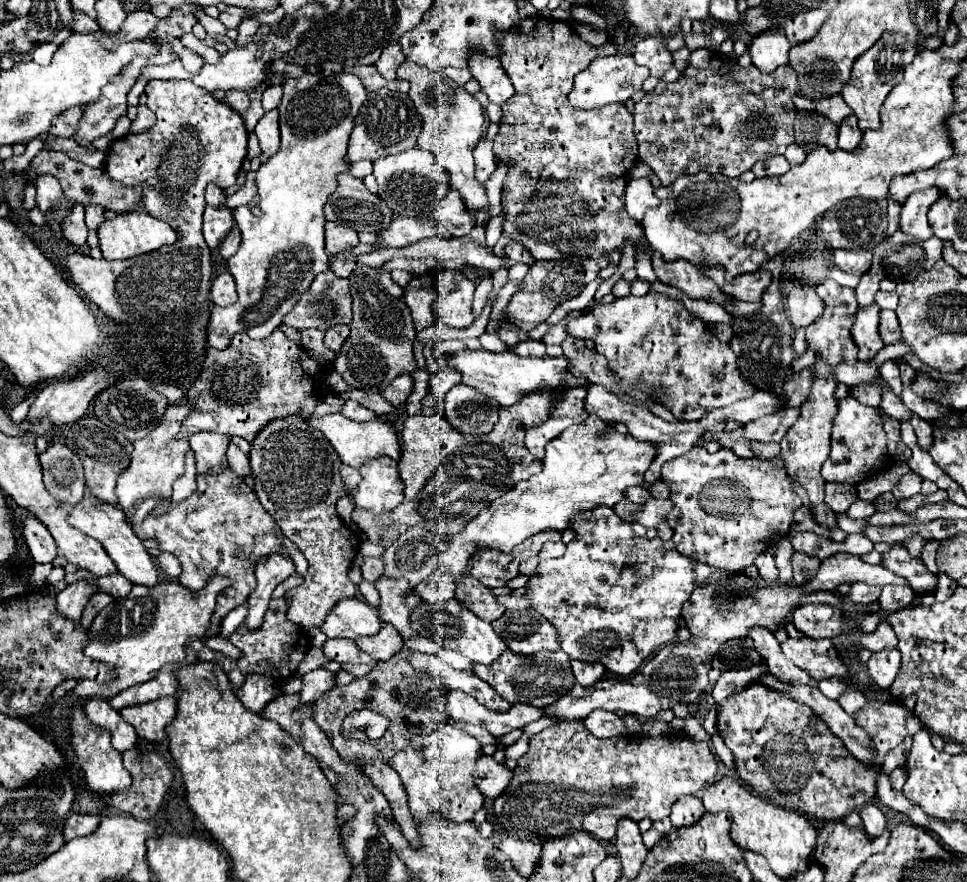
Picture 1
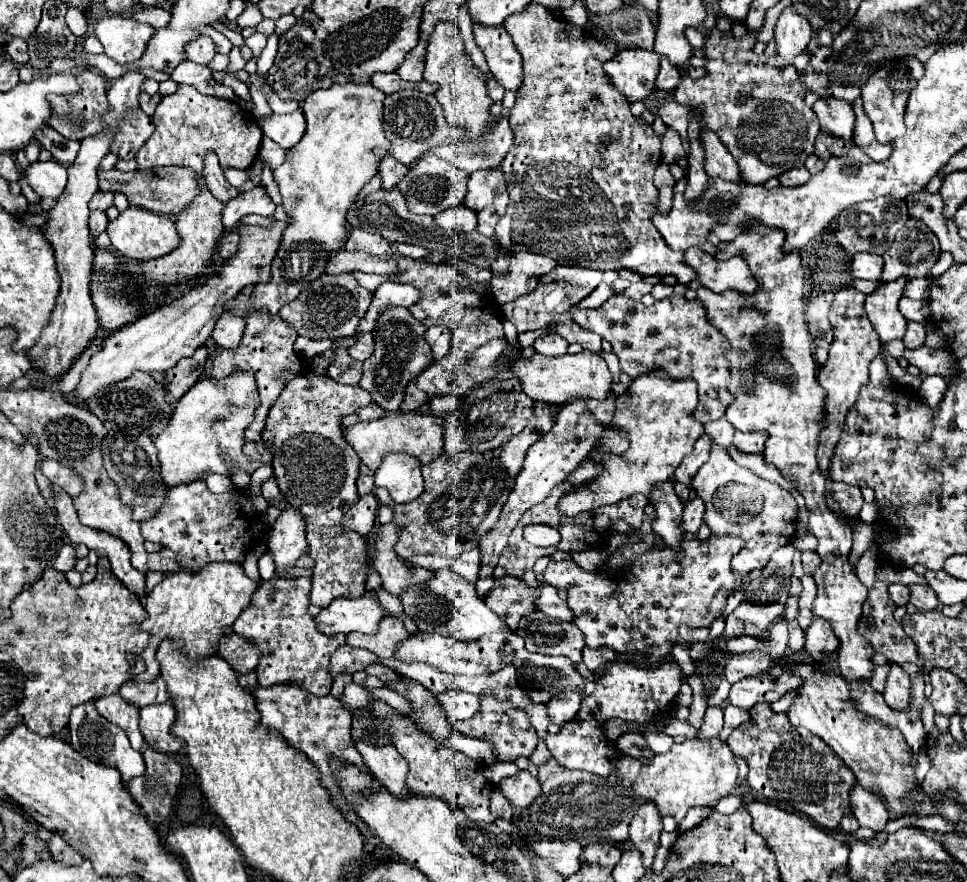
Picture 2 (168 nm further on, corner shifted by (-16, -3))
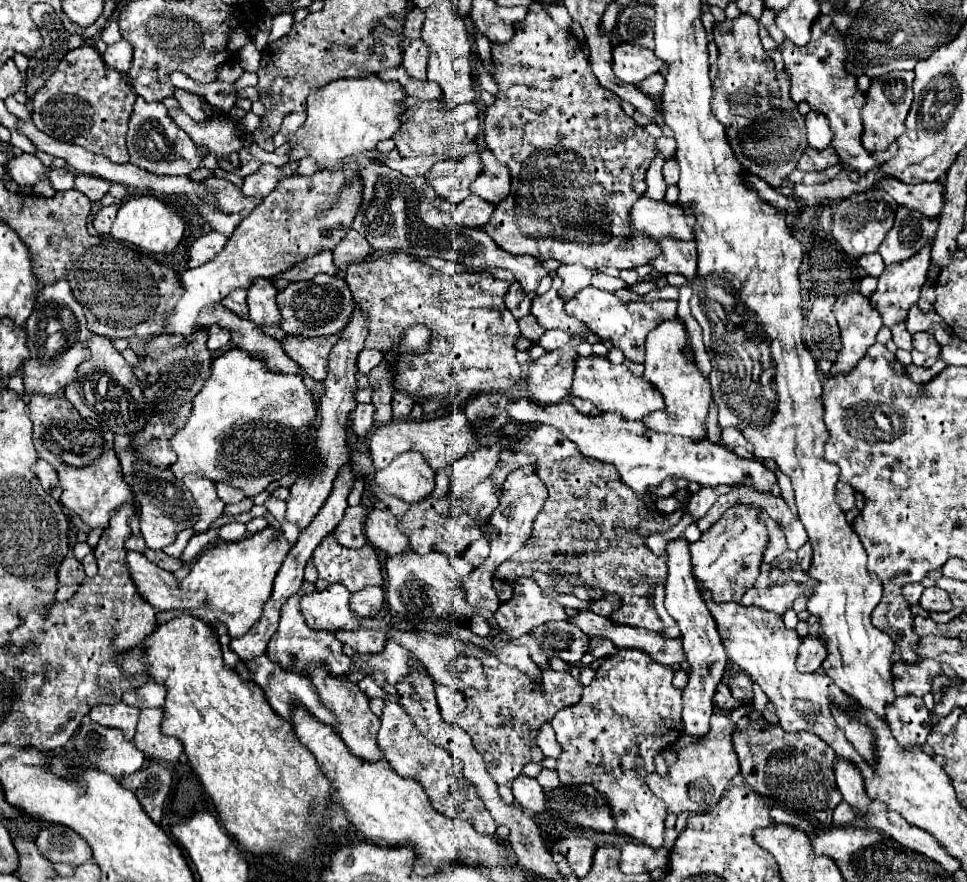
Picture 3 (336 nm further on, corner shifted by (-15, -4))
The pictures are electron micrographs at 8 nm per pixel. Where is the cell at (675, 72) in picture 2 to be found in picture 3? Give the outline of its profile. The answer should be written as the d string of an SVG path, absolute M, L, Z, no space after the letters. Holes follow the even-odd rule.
M661 73L649 75L647 79L643 79L643 83L635 83L635 87L649 97L659 97L663 91L663 75Z

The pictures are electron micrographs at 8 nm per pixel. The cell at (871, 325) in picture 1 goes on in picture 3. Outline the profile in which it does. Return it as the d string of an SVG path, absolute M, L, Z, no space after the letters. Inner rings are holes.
M923 247L923 251L919 251L919 255L913 255L911 259L905 259L903 263L891 263L885 267L883 275L879 277L877 289L871 295L871 305L881 313L883 323L887 327L903 323L907 319L907 311L913 305L917 305L917 301L921 297L921 287L927 281L929 257L931 257L931 247Z

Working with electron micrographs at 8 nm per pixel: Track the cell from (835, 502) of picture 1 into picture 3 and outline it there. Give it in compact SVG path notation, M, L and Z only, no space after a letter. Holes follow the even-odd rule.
M843 481L837 483L837 503L843 511L849 511L855 507L855 491L849 483L843 483Z

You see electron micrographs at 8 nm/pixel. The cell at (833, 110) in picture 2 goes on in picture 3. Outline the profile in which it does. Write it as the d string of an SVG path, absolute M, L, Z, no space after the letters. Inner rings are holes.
M809 111L805 115L805 127L807 127L807 143L813 149L825 149L831 145L833 139L833 131L827 123L827 117L817 113L817 111Z

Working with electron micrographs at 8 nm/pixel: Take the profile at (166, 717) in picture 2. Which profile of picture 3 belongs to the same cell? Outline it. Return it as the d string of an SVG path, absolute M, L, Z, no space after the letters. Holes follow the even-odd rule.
M143 709L139 715L139 723L137 723L137 733L135 733L135 747L139 751L143 751L145 755L159 759L159 761L167 761L167 763L177 763L179 755L183 753L183 747L179 743L179 739L173 737L165 737L159 731L163 719L163 711L161 709Z

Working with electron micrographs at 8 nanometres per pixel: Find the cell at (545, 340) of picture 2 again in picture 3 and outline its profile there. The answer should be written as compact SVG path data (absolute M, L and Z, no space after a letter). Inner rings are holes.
M551 329L551 331L545 331L545 333L543 333L543 337L541 337L541 341L539 341L539 343L541 343L547 351L555 351L555 349L559 349L561 345L565 345L565 343L567 343L567 339L571 339L571 335L569 335L569 333Z

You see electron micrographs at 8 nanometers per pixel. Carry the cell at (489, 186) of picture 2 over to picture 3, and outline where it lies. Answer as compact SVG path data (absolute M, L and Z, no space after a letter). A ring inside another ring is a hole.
M489 149L481 153L481 159L485 163L485 169L477 177L477 181L471 185L471 191L473 195L487 199L489 203L499 203L509 195L511 173L507 171L507 167L503 167L503 163L495 159L495 155Z

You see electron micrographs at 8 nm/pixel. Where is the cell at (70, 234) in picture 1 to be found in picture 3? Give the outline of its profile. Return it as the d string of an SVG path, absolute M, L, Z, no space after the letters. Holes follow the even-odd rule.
M109 205L109 207L101 207L101 209L97 211L95 221L93 221L97 233L105 235L105 233L111 231L111 225L113 225L113 219L115 219L117 209L119 209L119 205Z

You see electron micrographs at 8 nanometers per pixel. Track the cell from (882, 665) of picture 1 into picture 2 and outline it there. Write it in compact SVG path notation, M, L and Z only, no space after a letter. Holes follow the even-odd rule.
M890 664L890 674L884 688L884 700L894 710L904 710L910 704L910 682L902 666Z

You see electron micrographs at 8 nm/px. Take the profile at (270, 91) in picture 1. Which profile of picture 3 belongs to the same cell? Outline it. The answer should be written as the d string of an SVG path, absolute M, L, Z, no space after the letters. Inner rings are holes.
M287 11L287 13L277 13L277 15L271 15L271 37L269 37L269 43L277 41L279 37L287 35L291 31L291 25L293 25L293 11Z

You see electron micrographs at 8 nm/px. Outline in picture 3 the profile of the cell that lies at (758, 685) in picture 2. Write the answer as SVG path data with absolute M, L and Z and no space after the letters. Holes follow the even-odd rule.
M719 683L717 691L715 691L715 707L721 709L721 711L733 711L733 709L737 709L739 705L741 705L741 701L737 701L737 699L731 695L729 687L727 687L725 683Z

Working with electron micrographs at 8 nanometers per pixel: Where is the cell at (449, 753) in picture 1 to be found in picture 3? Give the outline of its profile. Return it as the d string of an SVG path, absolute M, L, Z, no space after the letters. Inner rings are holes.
M395 701L385 703L381 715L381 727L377 733L377 743L397 775L413 777L423 785L435 811L451 819L465 819L479 833L495 835L497 823L495 819L491 819L491 815L487 815L487 809L483 807L483 801L479 799L475 787L471 787L469 781L465 781L461 773L461 763L449 751L443 751L443 747L437 747L431 741L427 741Z

